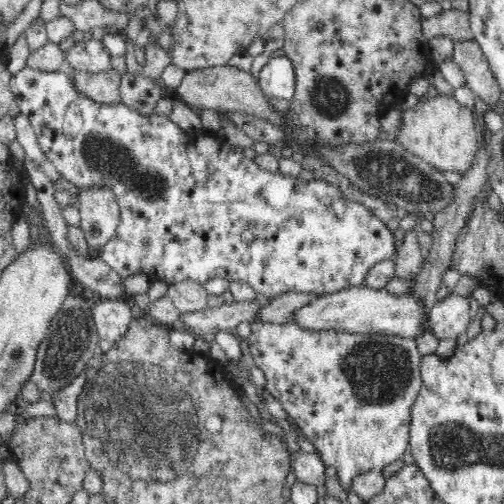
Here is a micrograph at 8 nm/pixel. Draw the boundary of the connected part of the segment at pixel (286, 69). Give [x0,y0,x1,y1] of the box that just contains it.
[256,55,295,101]

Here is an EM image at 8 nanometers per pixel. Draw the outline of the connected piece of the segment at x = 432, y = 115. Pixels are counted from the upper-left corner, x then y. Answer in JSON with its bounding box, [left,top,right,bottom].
[394,94,480,173]

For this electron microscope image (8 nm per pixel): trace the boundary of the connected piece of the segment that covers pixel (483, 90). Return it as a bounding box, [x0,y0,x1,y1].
[452,38,502,110]

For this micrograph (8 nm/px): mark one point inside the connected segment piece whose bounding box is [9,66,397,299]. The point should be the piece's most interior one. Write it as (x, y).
(193, 207)

